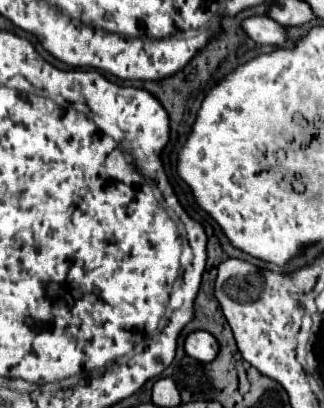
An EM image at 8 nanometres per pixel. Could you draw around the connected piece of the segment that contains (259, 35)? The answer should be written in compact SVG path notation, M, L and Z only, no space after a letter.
M248 17L240 27L246 37L260 45L282 45L286 39L286 29L268 17Z

